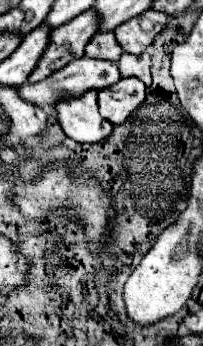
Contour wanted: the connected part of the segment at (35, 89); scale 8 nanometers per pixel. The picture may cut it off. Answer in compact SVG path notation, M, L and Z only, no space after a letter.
M78 58L72 60L68 66L64 66L62 70L54 72L52 76L48 76L46 80L38 82L38 84L22 84L18 88L18 96L30 104L36 104L38 108L44 106L56 106L58 102L66 100L66 98L80 98L84 92L88 90L100 90L100 88L108 88L112 84L116 84L116 80L120 80L120 72L118 66L114 62L106 62L106 60L94 60L94 58Z

